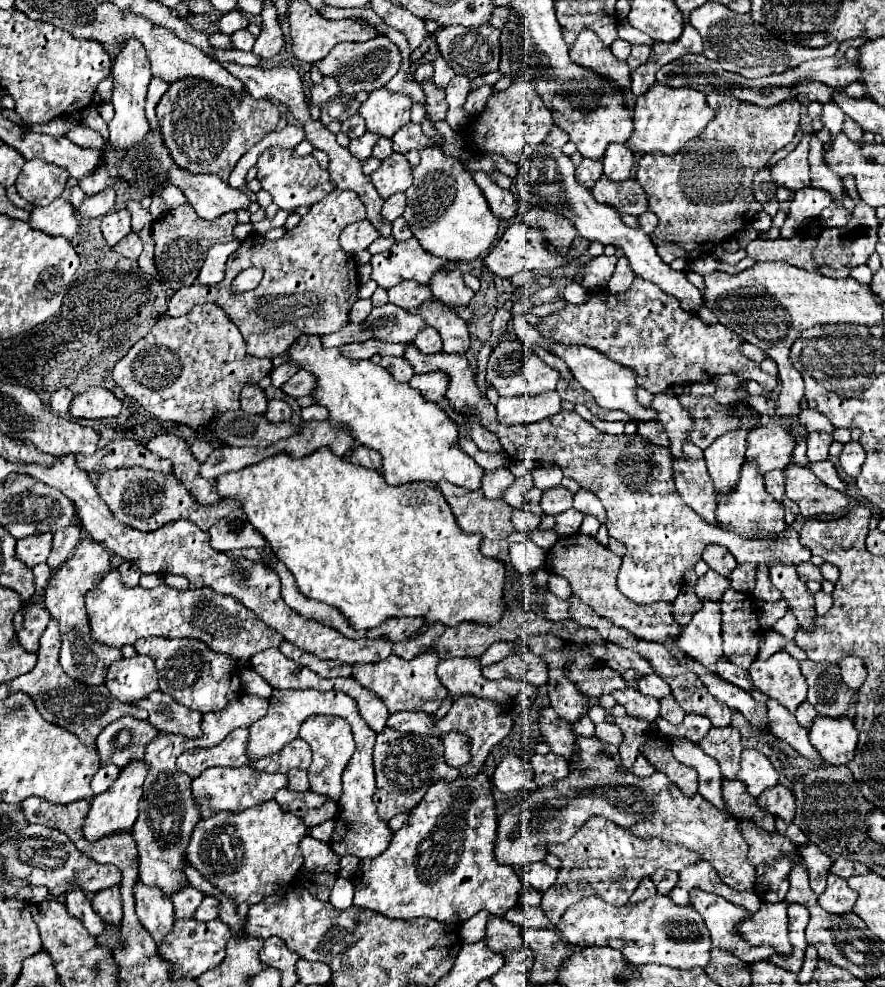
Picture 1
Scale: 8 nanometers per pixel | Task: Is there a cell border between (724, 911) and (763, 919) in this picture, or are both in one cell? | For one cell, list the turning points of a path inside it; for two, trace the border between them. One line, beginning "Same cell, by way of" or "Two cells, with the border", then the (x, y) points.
Two cells, with the border (749, 915), (738, 924), (737, 931), (750, 944), (773, 946), (776, 954)

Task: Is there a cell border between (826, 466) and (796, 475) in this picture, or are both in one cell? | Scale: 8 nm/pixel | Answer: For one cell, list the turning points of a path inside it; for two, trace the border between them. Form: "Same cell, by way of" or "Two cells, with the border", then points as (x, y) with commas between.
Two cells, with the border (809, 465), (810, 468), (814, 471), (814, 474), (824, 484), (826, 484), (827, 487), (833, 488), (834, 490), (839, 490), (840, 492), (848, 493)

